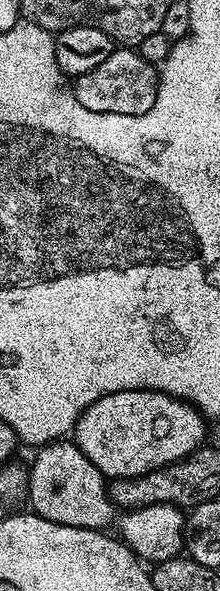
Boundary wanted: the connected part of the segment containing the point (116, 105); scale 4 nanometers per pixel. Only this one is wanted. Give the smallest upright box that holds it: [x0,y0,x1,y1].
[73,49,160,115]

